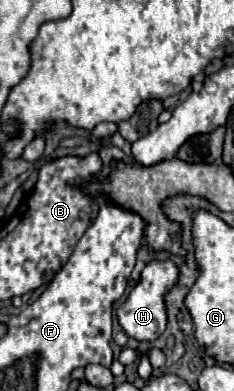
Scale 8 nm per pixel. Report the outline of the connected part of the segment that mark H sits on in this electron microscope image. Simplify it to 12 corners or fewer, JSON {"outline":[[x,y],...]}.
{"outline":[[150,262],[118,306],[122,330],[154,342],[166,328],[164,294],[178,268]]}

